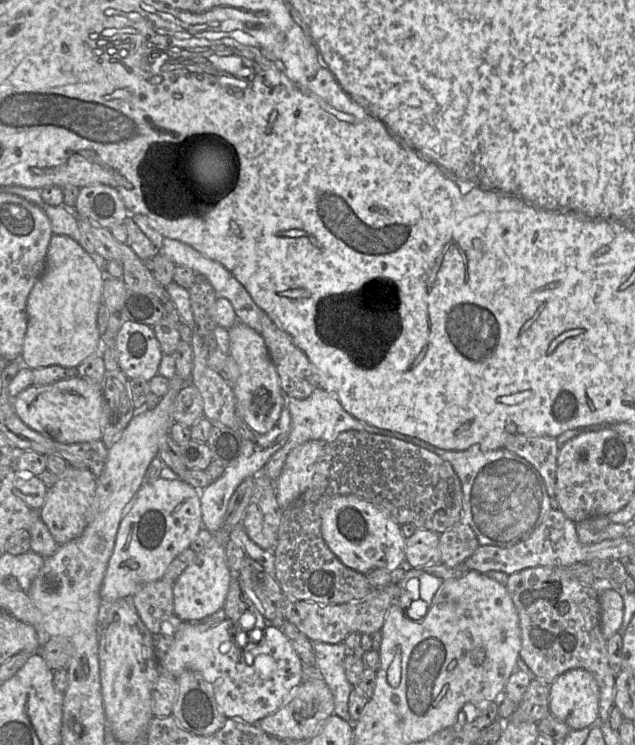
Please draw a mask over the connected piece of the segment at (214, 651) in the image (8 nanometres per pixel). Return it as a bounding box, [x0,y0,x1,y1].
[154,619,304,724]

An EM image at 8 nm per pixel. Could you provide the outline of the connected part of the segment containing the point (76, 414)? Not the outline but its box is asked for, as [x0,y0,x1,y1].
[12,376,104,444]

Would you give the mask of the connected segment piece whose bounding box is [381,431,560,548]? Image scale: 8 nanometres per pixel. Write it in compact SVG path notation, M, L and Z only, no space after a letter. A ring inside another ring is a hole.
M383 431L381 435L418 445L451 463L463 491L460 522L472 528L480 545L512 547L529 538L551 509L560 509L556 498L550 499L540 472L508 449L481 450L478 445L472 445L466 450L445 450L398 432Z

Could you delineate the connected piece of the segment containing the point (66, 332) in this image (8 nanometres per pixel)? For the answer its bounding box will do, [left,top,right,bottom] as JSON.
[20,234,109,369]

